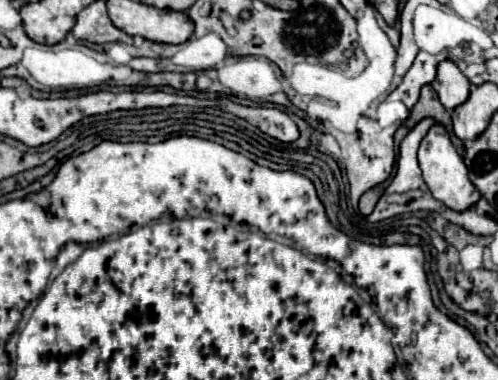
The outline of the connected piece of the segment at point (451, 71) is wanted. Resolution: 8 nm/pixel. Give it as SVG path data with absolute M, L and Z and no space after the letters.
M450 60L438 64L438 98L446 110L454 110L470 96L470 82Z

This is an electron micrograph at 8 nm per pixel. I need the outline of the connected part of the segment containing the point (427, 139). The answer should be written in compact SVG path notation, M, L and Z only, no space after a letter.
M436 124L436 126L432 126L428 130L428 134L424 136L424 140L420 144L420 150L418 150L418 162L420 162L420 170L422 170L422 176L424 176L424 182L428 184L432 196L436 200L440 200L442 204L446 204L448 208L452 208L452 210L468 210L480 200L480 194L476 190L476 186L468 178L466 164L458 156L456 148L452 146L450 136L448 136L444 126Z

